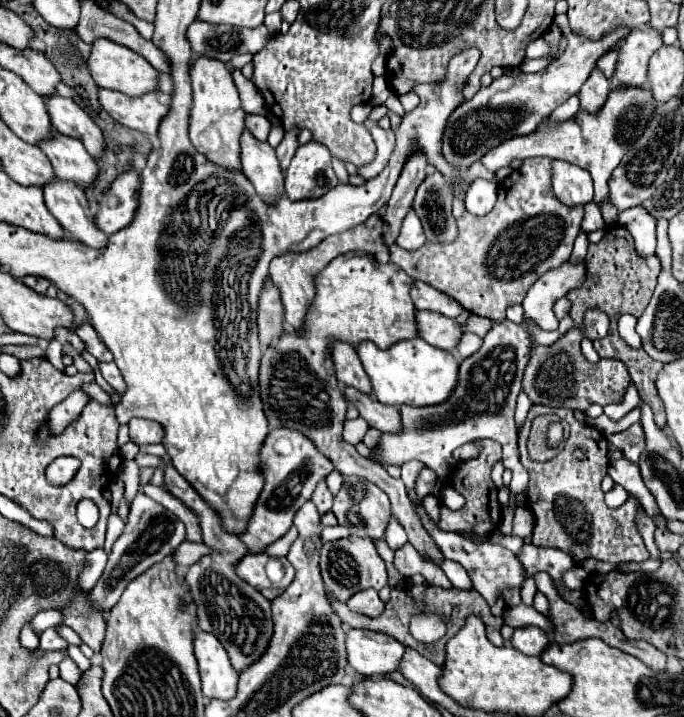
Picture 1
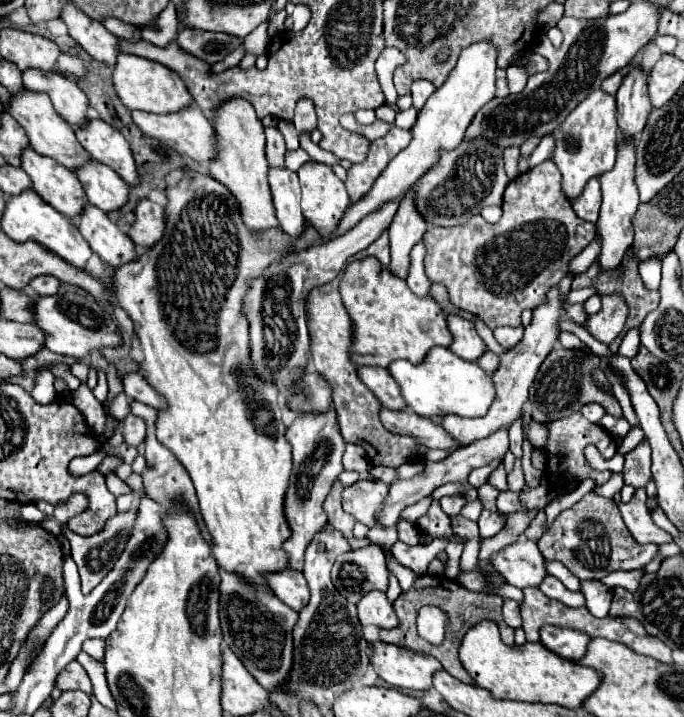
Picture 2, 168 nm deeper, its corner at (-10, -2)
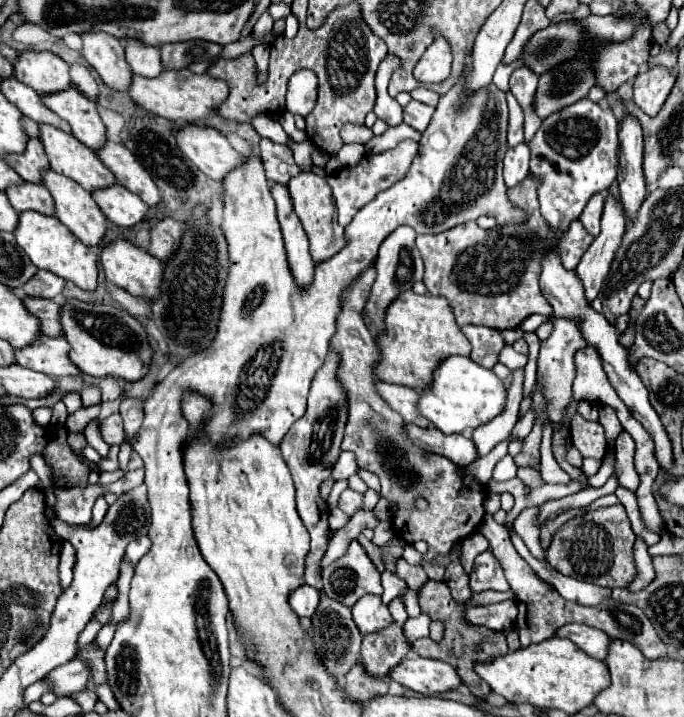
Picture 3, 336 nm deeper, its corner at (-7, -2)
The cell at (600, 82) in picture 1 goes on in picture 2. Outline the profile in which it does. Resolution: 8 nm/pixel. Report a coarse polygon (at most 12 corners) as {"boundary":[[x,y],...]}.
{"boundary":[[592,91],[552,133],[568,199],[614,167],[614,97]]}

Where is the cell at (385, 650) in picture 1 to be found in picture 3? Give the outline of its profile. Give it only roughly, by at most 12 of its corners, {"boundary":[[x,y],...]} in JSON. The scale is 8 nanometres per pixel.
{"boundary":[[405,657],[391,679],[425,697],[461,685],[451,665]]}

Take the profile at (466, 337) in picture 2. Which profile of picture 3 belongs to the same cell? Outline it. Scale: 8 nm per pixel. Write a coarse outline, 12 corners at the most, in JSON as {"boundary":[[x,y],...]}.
{"boundary":[[463,327],[471,359],[493,369],[505,341],[497,329]]}

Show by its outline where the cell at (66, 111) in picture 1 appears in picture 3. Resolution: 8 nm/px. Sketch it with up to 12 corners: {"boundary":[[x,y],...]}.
{"boundary":[[107,141],[97,155],[121,185],[149,207],[159,189],[125,145]]}

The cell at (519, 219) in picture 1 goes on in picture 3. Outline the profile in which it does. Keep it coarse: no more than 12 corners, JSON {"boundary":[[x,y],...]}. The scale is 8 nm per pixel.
{"boundary":[[537,181],[507,191],[529,221],[417,235],[423,283],[459,327],[551,315],[539,261],[575,269],[593,237],[557,235]]}

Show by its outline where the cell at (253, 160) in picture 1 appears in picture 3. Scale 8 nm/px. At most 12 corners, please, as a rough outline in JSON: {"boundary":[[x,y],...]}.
{"boundary":[[273,185],[277,219],[295,285],[313,283],[309,239],[295,217],[287,187]]}

